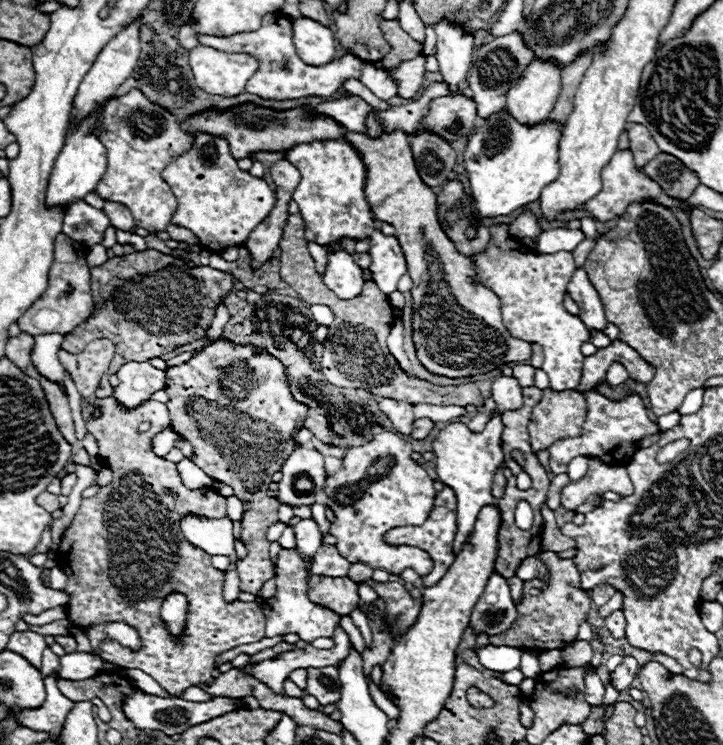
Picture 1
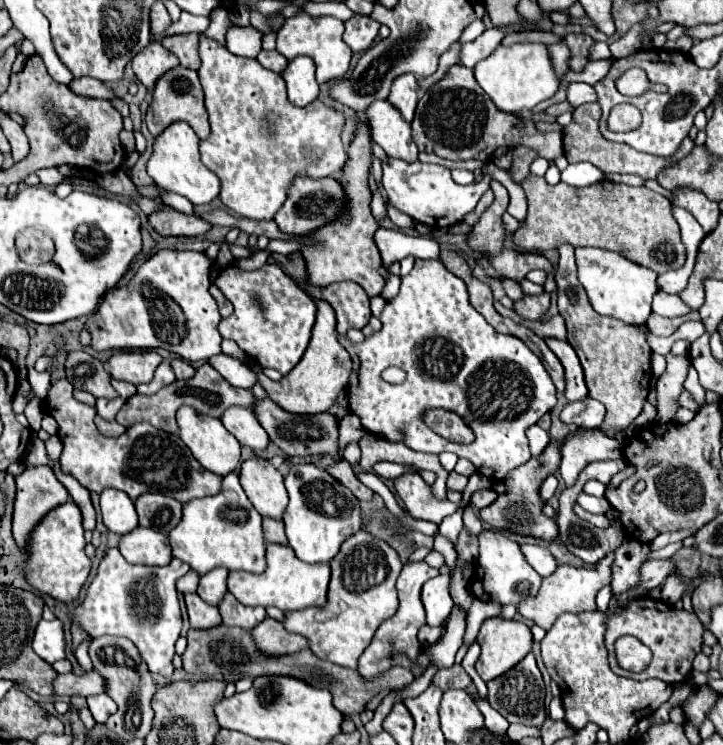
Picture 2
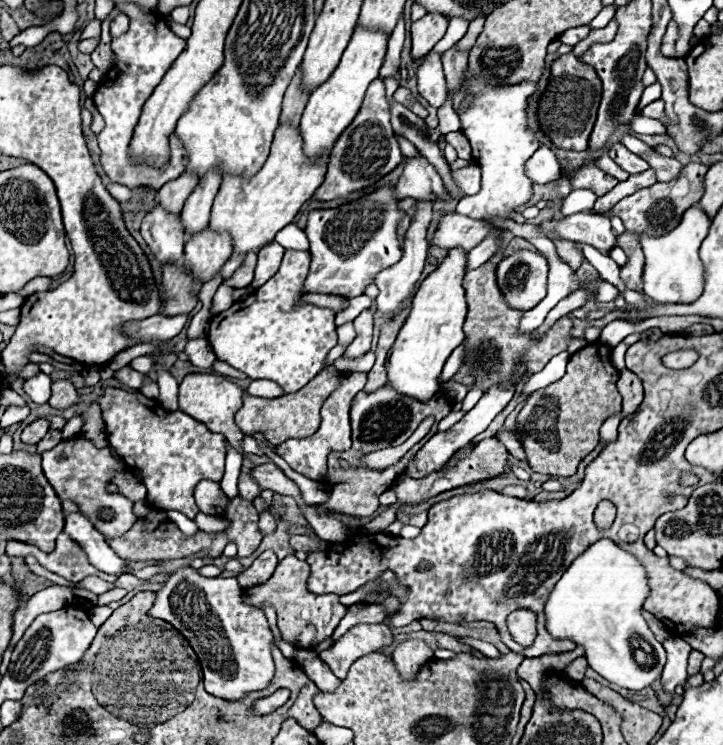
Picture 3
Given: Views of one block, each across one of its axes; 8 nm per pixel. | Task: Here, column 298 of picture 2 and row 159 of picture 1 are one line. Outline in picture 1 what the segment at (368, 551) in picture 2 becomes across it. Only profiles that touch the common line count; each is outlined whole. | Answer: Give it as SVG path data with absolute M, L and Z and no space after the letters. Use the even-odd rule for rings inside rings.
M618 150L614 154L614 158L602 170L602 190L598 192L598 196L594 196L594 200L586 202L584 210L588 210L594 216L594 220L608 222L608 220L624 214L632 202L656 202L666 208L676 208L676 206L682 206L686 200L668 196L650 176L644 174L644 168L638 168L634 164L634 156L630 150Z

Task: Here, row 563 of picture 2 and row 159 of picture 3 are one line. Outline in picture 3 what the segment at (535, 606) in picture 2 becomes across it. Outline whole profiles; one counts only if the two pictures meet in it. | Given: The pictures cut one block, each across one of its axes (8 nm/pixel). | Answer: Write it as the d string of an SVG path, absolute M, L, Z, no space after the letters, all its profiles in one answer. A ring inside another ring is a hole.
M606 152L598 158L598 166L604 170L604 172L608 172L610 176L614 176L614 178L618 178L618 182L624 182L626 178L628 178L628 172L624 172Z

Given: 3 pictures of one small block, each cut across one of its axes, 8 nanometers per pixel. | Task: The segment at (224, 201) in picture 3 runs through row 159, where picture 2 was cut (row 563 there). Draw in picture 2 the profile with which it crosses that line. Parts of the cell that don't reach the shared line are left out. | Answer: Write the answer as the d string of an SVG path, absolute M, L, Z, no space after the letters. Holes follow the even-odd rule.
M268 544L266 552L268 568L264 574L250 572L230 572L228 576L228 592L236 596L244 606L276 606L280 610L306 610L306 608L322 608L326 604L326 592L330 582L330 566L328 564L306 564L300 562L290 546Z

